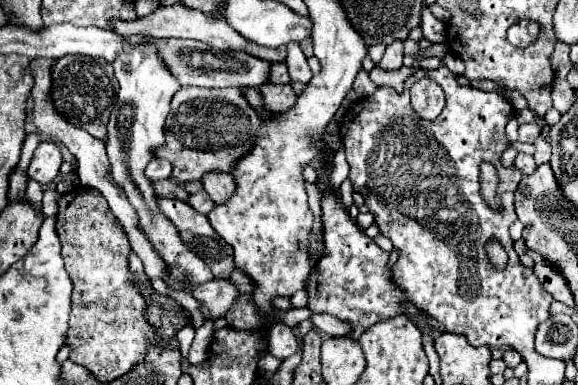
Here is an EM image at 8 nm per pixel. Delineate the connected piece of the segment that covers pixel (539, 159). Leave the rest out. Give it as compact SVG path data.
M540 135L540 137L538 137L538 141L536 141L534 145L536 145L536 153L534 153L536 163L538 163L538 165L548 163L548 161L550 161L550 145L546 143L544 135Z

